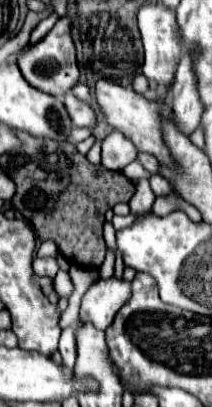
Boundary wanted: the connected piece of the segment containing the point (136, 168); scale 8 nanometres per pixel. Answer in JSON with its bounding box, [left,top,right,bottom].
[122,162,150,180]

